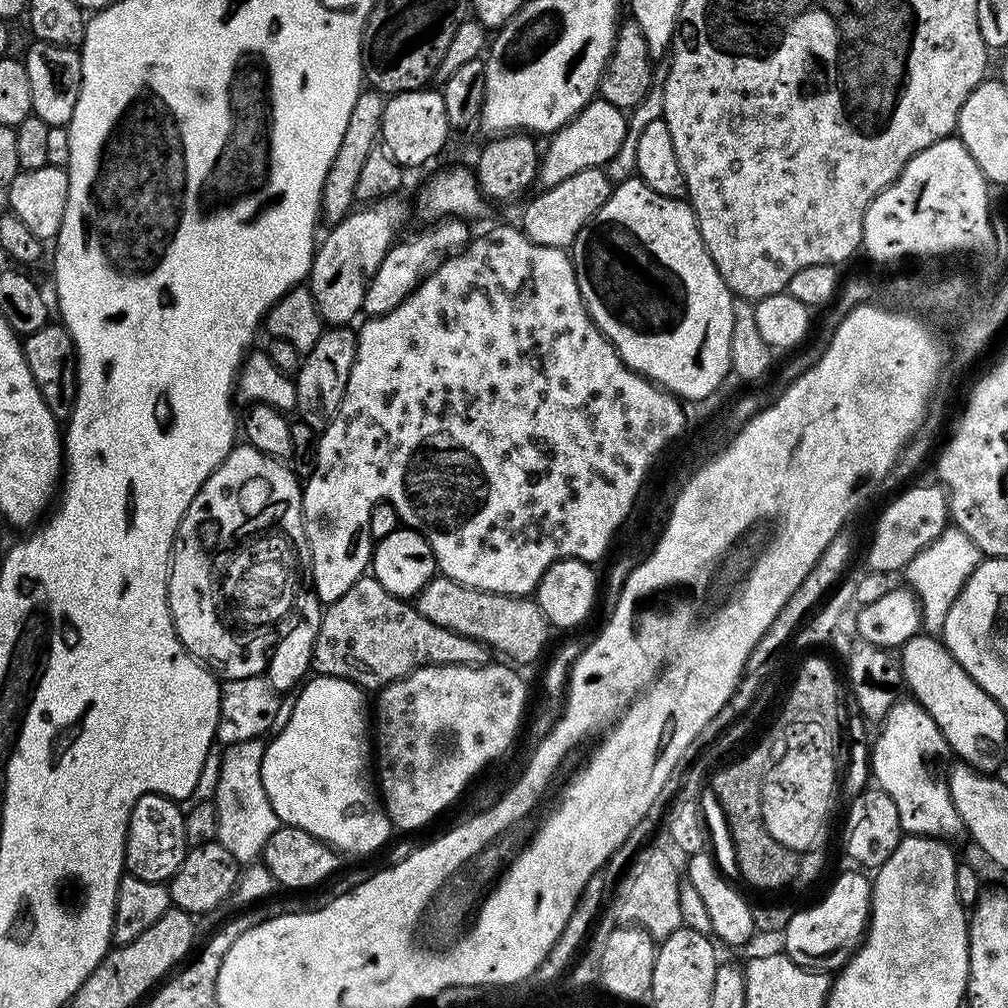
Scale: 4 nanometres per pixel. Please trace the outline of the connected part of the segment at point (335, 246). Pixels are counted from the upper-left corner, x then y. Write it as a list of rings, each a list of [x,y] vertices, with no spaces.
[[[396,198],[377,200],[361,207],[364,208],[361,212],[349,212],[340,223],[327,229],[325,240],[323,237],[319,241],[312,258],[310,287],[325,325],[348,326],[356,315],[361,315],[366,286],[394,243],[392,235],[396,232],[396,224],[404,220],[404,208],[398,201]]]

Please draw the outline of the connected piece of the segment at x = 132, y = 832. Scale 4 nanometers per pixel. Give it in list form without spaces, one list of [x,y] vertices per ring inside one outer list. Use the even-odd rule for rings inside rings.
[[[148,792],[134,806],[128,819],[128,837],[124,843],[124,866],[127,875],[142,878],[142,882],[171,881],[189,854],[186,838],[185,809],[171,796]]]

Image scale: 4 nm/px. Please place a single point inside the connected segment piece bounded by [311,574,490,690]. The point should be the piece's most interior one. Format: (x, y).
(370, 637)

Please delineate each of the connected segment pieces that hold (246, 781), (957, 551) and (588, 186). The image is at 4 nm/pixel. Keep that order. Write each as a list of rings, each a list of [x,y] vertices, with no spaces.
[[[263,739],[227,745],[223,751],[220,776],[213,803],[218,810],[217,843],[230,851],[236,863],[251,865],[261,859],[264,846],[279,826],[270,800],[262,786],[261,762],[266,747]]]
[[[955,526],[945,528],[944,533],[932,544],[927,544],[921,552],[909,562],[906,569],[907,587],[911,588],[920,602],[920,614],[925,629],[943,625],[946,614],[958,598],[960,588],[968,581],[968,576],[980,563],[982,554],[970,542],[966,533]]]
[[[604,168],[578,170],[578,174],[570,174],[558,186],[550,186],[537,191],[537,196],[524,208],[524,233],[530,242],[538,242],[538,246],[554,246],[555,248],[571,249],[572,243],[578,238],[582,226],[606,206],[614,187],[613,180]]]

